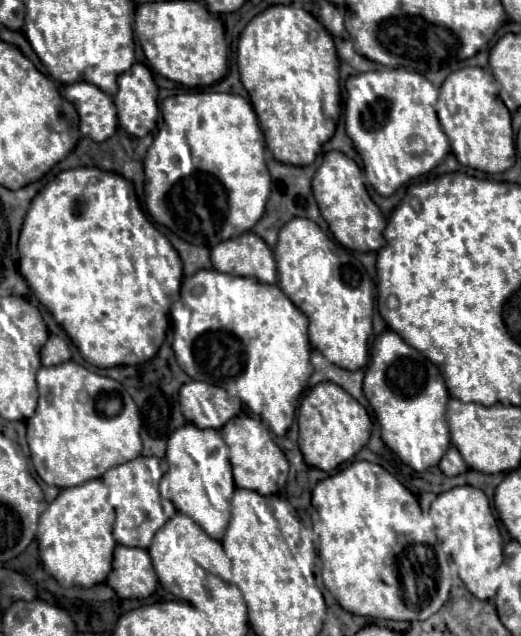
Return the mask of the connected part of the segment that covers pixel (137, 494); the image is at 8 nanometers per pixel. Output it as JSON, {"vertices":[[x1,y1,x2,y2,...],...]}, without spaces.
{"vertices":[[139,456,135,460,119,464,111,470,107,470,101,480,109,488,109,502,115,508,115,524,113,524,115,540,123,546,149,548,153,534,167,522,167,518,163,514,163,508,161,508,159,488,151,480,151,474,145,466,145,460]]}

